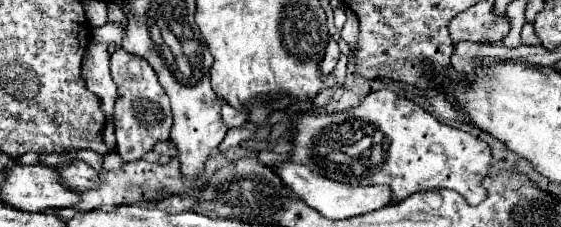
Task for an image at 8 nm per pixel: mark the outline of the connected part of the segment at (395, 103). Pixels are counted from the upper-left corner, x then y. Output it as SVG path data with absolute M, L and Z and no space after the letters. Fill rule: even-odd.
M376 90L368 94L350 112L336 112L336 114L304 112L298 118L296 128L298 132L294 138L294 150L290 160L298 164L306 164L312 170L318 170L318 174L326 178L348 182L348 184L390 186L394 202L400 202L414 192L440 190L440 188L456 190L466 198L470 206L478 206L486 198L482 180L488 176L488 170L492 164L492 148L484 140L472 136L470 132L462 132L458 128L442 124L430 112L426 112L424 108L420 108L408 98L398 96L392 90Z

